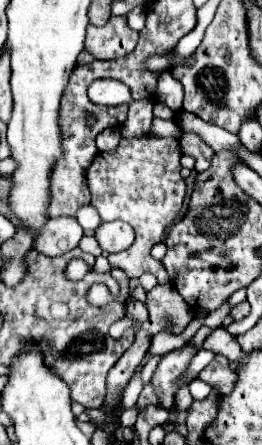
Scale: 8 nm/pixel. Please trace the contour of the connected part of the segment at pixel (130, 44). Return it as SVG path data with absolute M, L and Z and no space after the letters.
M110 16L110 20L98 28L88 24L86 48L98 60L112 60L130 54L138 44L138 32L126 22L126 16Z

